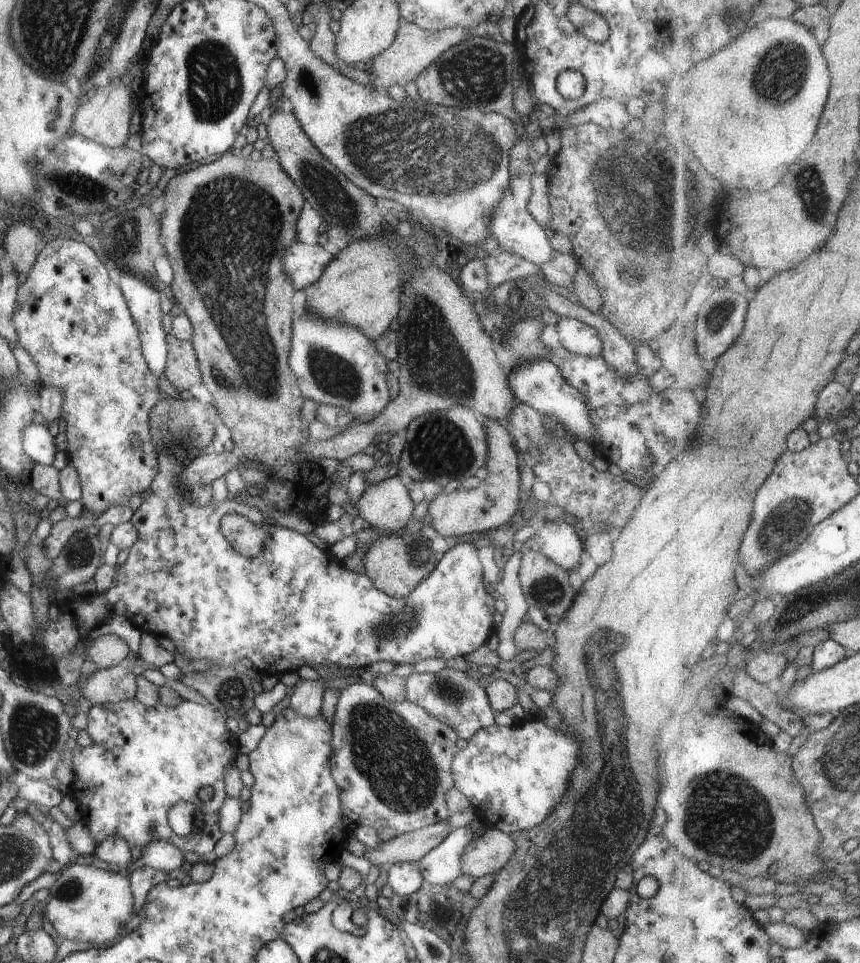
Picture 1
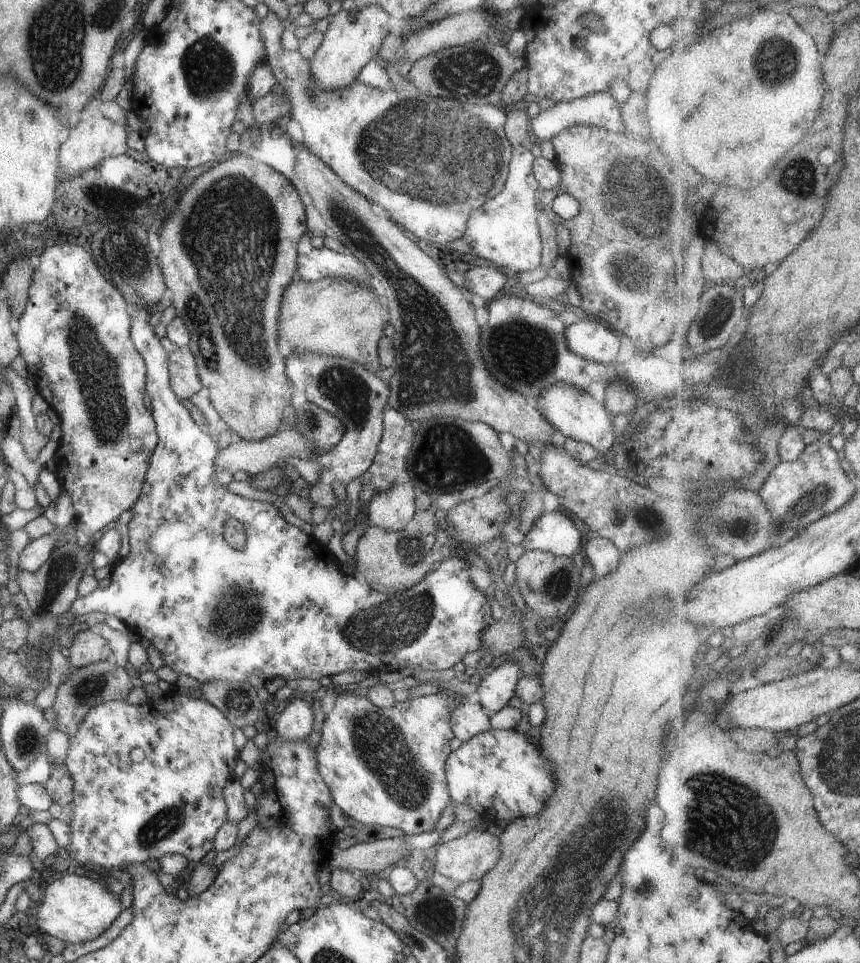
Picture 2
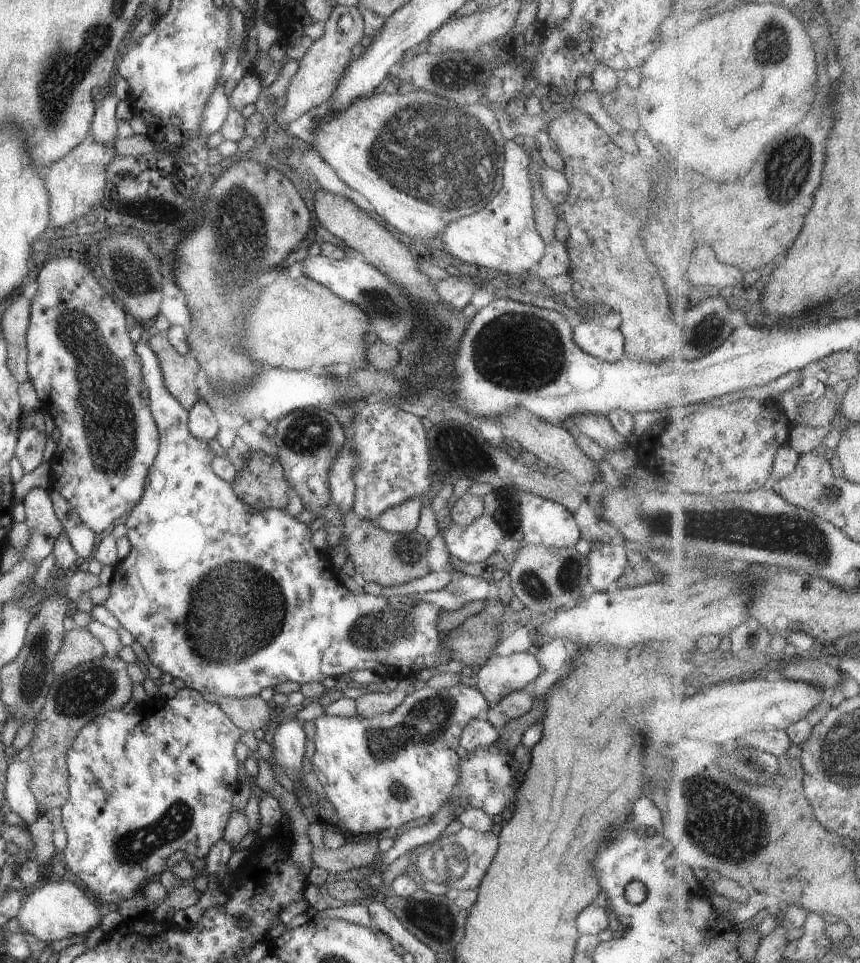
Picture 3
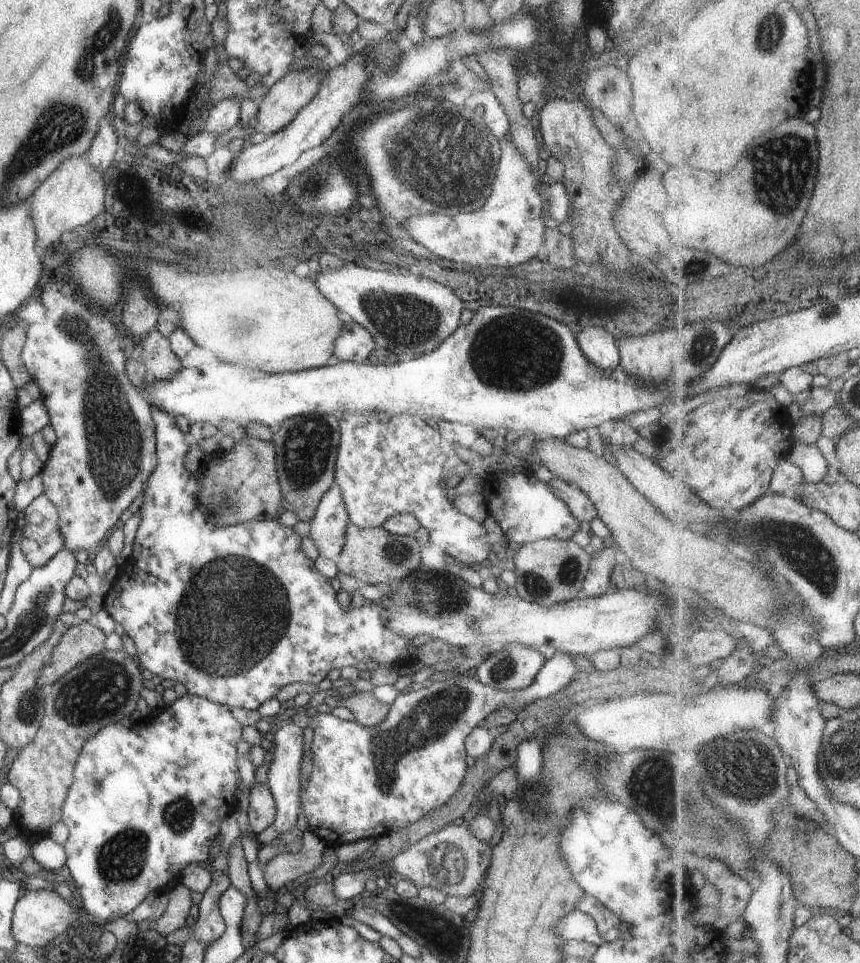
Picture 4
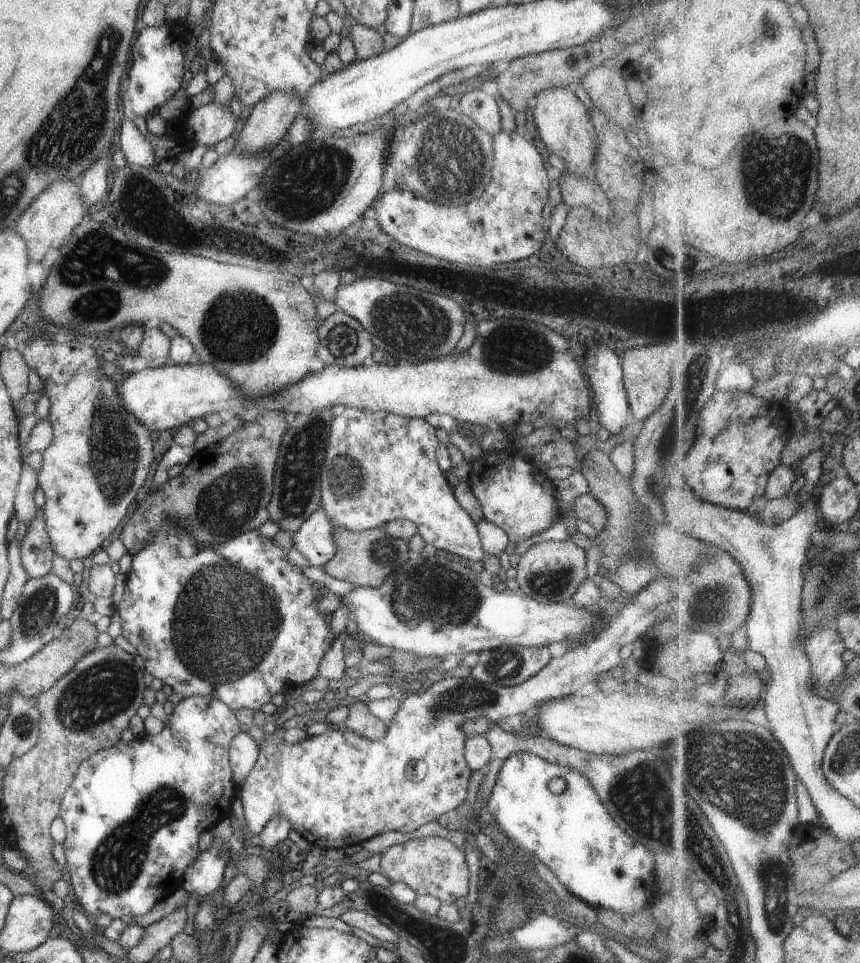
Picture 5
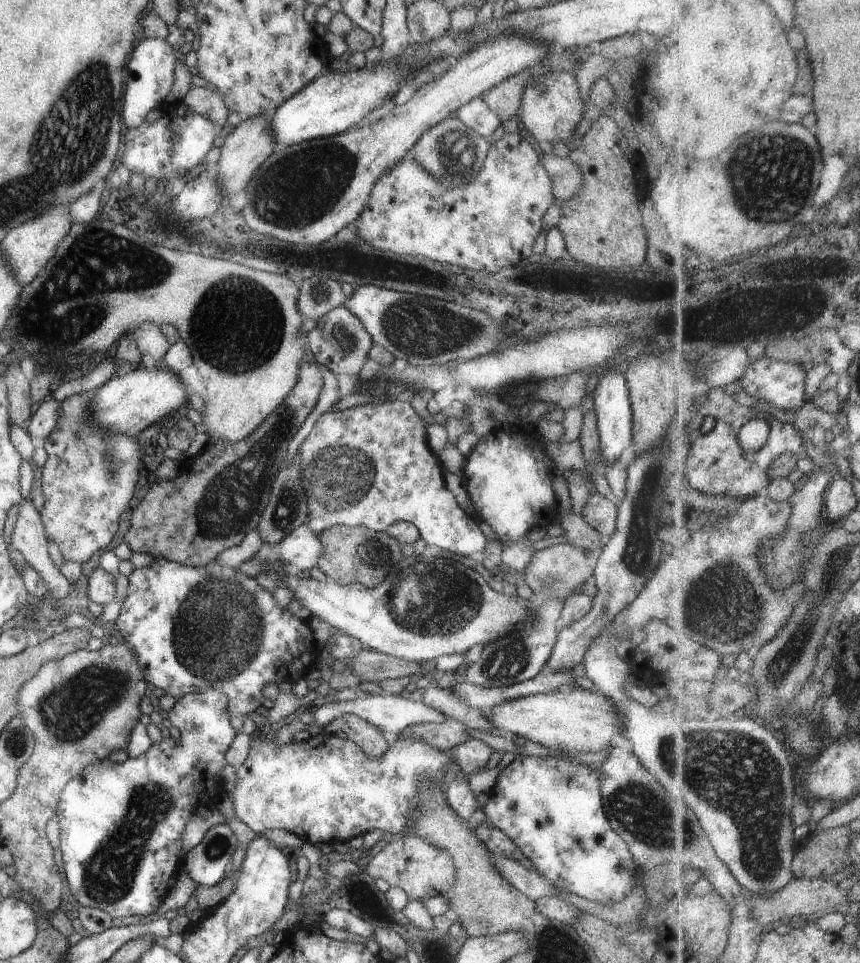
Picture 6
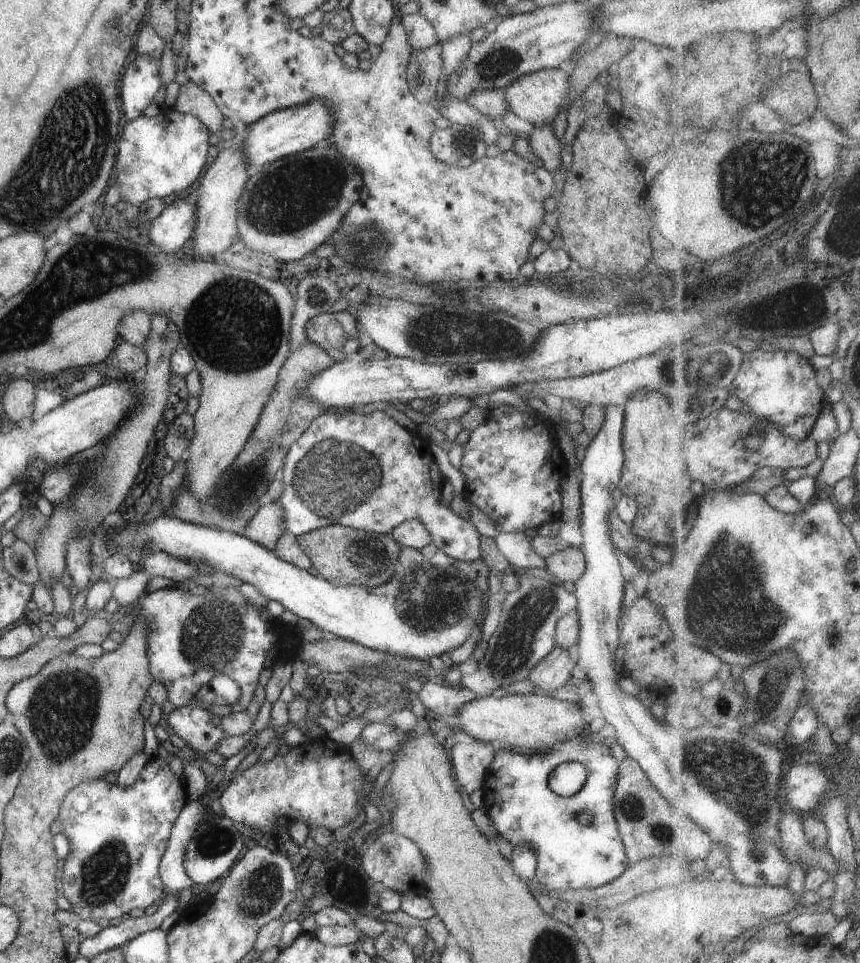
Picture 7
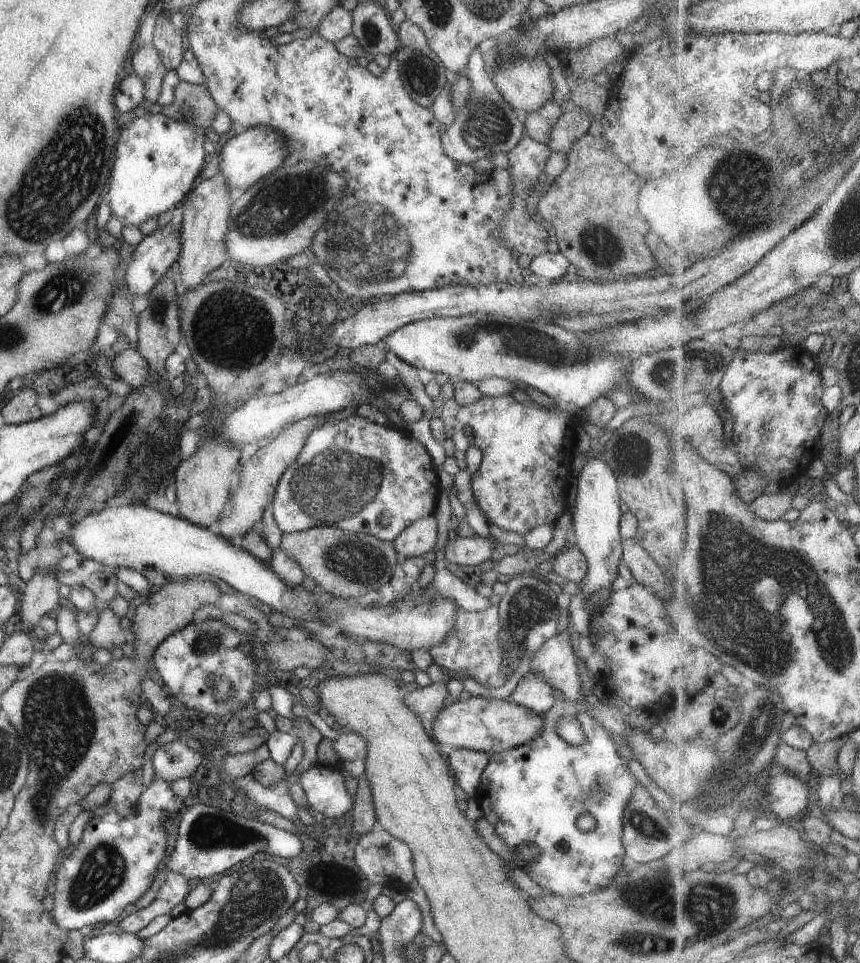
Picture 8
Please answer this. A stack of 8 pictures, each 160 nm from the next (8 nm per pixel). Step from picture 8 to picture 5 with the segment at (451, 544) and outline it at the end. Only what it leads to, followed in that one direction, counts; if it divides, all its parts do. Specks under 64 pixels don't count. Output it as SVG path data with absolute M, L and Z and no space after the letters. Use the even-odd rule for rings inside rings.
M344 407L334 415L319 471L320 506L325 509L332 525L350 531L364 531L382 528L395 519L407 519L416 526L416 533L427 544L473 562L482 560L485 554L476 524L459 506L444 472L437 467L435 448L439 443L435 429L423 417L402 417L383 411L373 413Z

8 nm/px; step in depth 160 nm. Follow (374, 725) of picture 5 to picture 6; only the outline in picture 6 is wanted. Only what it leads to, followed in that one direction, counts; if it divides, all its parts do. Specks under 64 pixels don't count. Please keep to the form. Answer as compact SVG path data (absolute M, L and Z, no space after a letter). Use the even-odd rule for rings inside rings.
M353 713L342 714L321 729L323 733L330 735L334 731L343 732L345 738L359 745L359 748L369 758L375 758L383 754L390 744L376 726L355 716Z

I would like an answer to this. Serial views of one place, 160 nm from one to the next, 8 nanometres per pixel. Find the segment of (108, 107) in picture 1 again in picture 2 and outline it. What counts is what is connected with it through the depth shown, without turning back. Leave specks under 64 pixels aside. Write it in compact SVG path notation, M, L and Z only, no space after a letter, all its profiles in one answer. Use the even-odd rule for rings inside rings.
M101 114L86 119L79 118L67 131L61 139L58 150L59 179L63 179L63 176L65 179L77 176L85 169L90 169L102 158L123 154L128 148L126 145L127 126L115 123Z

